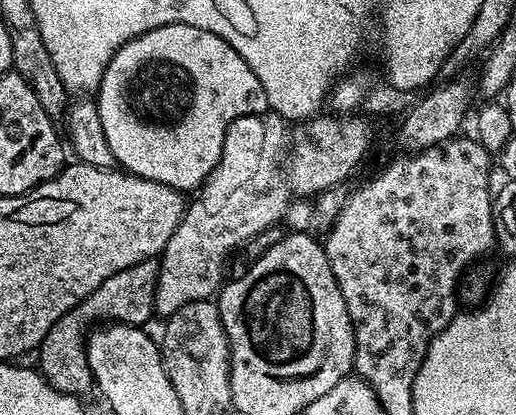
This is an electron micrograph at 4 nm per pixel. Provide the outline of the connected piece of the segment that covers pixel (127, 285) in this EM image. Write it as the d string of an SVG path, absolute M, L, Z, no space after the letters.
M151 258L139 264L131 264L131 268L115 272L115 276L107 276L107 280L103 280L103 284L99 284L99 288L95 288L91 296L87 296L76 308L55 320L51 332L47 332L39 347L39 355L41 354L39 369L54 388L64 394L78 396L88 395L88 390L94 389L93 373L85 351L87 331L94 324L114 322L121 322L125 326L144 327L145 321L149 317L152 319L155 314L153 301L157 295L158 269L158 263Z

